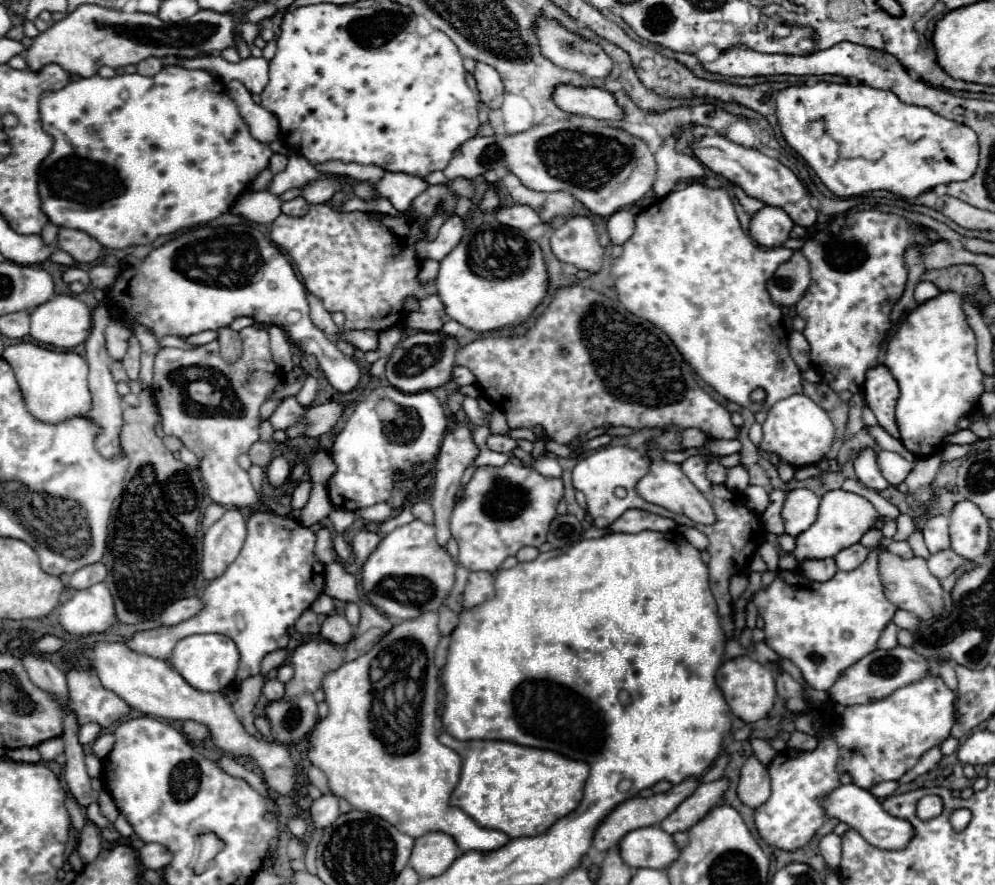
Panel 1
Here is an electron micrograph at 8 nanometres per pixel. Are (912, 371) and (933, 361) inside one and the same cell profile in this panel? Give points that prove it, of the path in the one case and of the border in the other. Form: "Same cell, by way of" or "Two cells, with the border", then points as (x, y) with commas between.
Same cell, by way of (922, 369)

